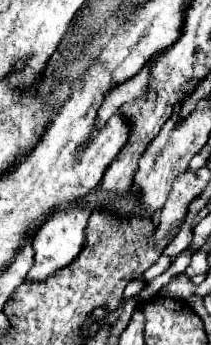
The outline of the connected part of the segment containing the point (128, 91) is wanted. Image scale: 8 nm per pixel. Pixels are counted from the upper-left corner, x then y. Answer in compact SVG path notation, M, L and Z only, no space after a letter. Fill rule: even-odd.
M152 64L146 66L146 68L142 68L142 70L138 72L138 76L134 76L134 78L130 78L128 82L120 84L118 88L114 88L114 90L106 96L104 104L102 104L100 110L98 110L98 122L96 122L98 128L102 128L102 126L106 124L106 120L108 120L114 112L120 110L122 104L126 104L126 102L130 102L130 100L138 100L138 98L142 98L142 96L148 92L150 68L152 68Z

